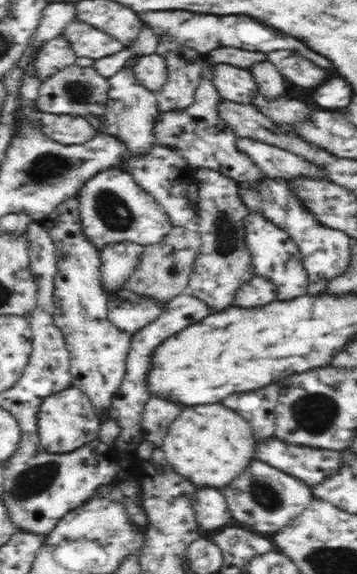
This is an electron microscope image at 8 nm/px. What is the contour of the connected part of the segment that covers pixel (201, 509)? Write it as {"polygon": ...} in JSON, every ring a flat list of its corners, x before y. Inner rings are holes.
{"polygon":[[197,489,193,497,193,509,197,523,205,531,215,531,231,523,229,506,219,489]]}

